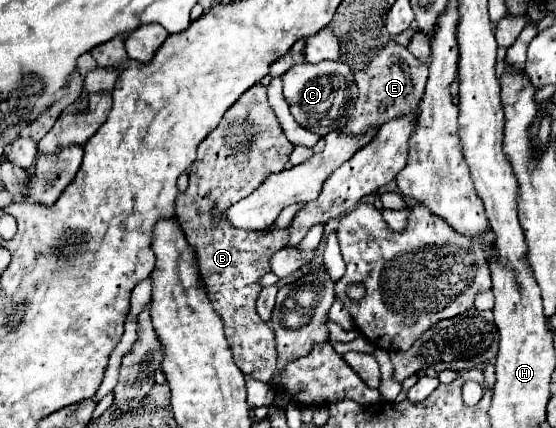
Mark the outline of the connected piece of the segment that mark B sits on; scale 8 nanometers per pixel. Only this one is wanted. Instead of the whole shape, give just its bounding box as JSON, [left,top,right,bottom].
[176,83,292,383]

